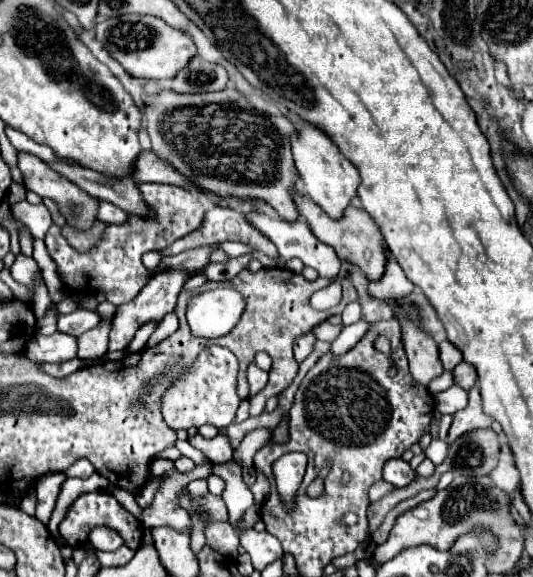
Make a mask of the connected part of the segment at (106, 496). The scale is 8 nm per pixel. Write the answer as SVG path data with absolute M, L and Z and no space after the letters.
M94 491L94 493L80 495L74 501L74 505L70 507L64 523L58 525L58 531L68 541L70 547L84 547L88 543L90 529L94 529L96 525L106 525L106 527L116 529L122 535L124 545L128 545L132 549L138 549L140 547L140 541L142 541L142 529L140 529L142 525L140 525L140 521L132 513L128 513L110 493L102 493L102 491Z

